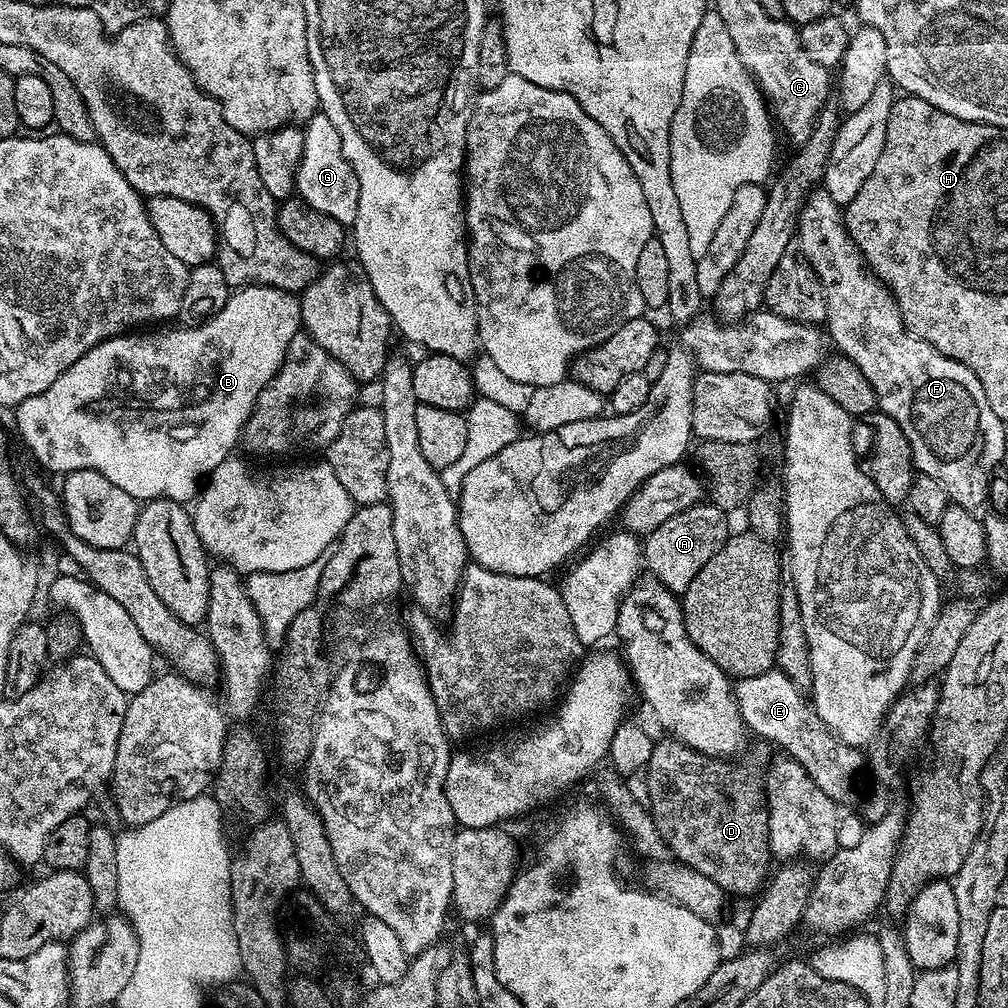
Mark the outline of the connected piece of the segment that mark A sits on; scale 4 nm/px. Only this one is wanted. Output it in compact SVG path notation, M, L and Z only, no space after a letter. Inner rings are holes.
M701 502L682 514L674 514L670 522L662 522L658 530L649 532L642 540L642 564L653 572L655 583L673 594L683 594L695 576L719 548L728 540L729 517L711 502Z

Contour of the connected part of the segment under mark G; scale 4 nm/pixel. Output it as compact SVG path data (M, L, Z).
M317 114L306 121L302 131L304 149L296 171L295 195L314 210L334 218L340 224L355 225L358 218L360 187L350 162L344 156L342 138L338 130L334 130L334 122L330 122L330 118L323 114Z

